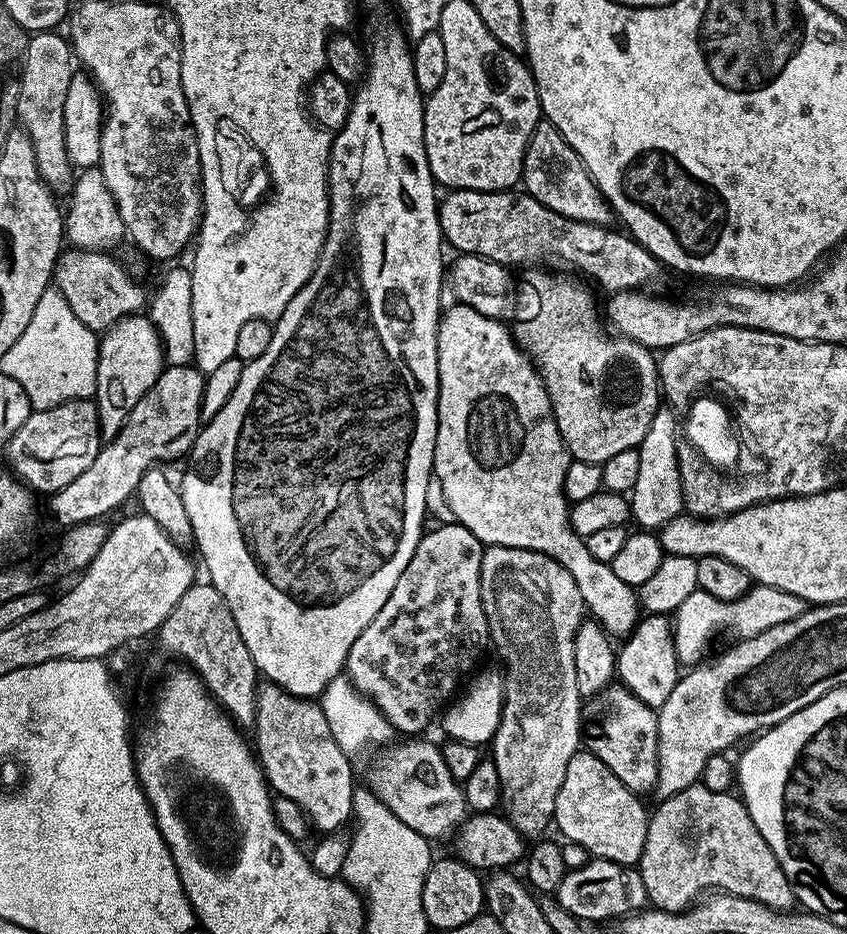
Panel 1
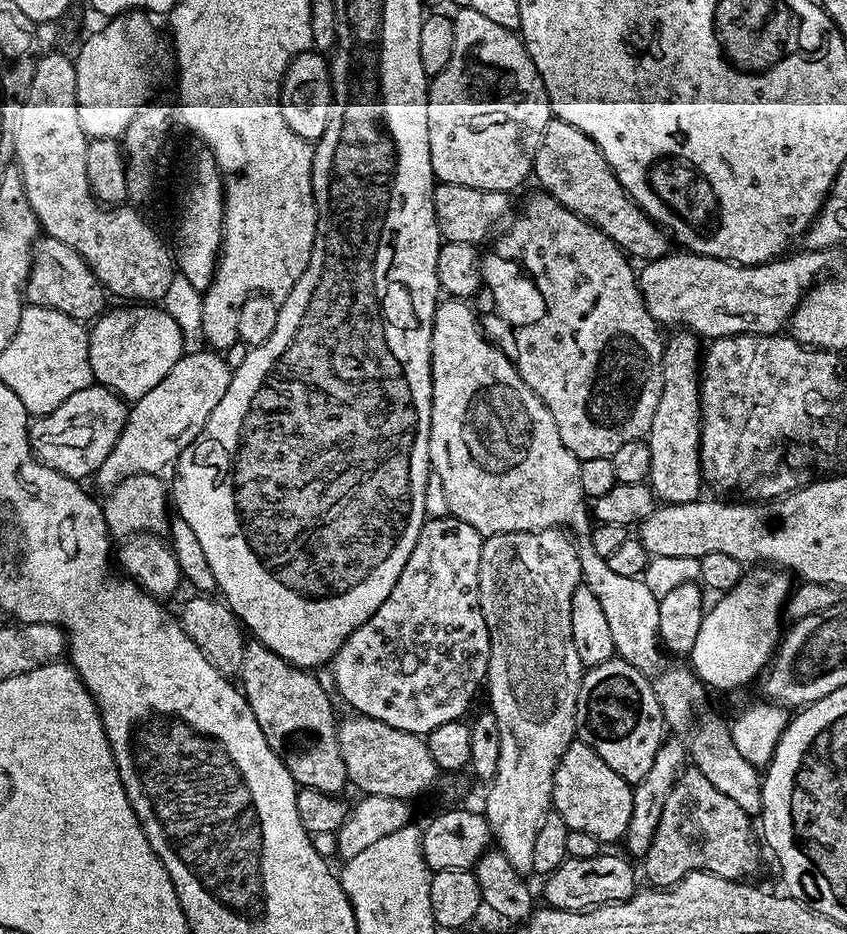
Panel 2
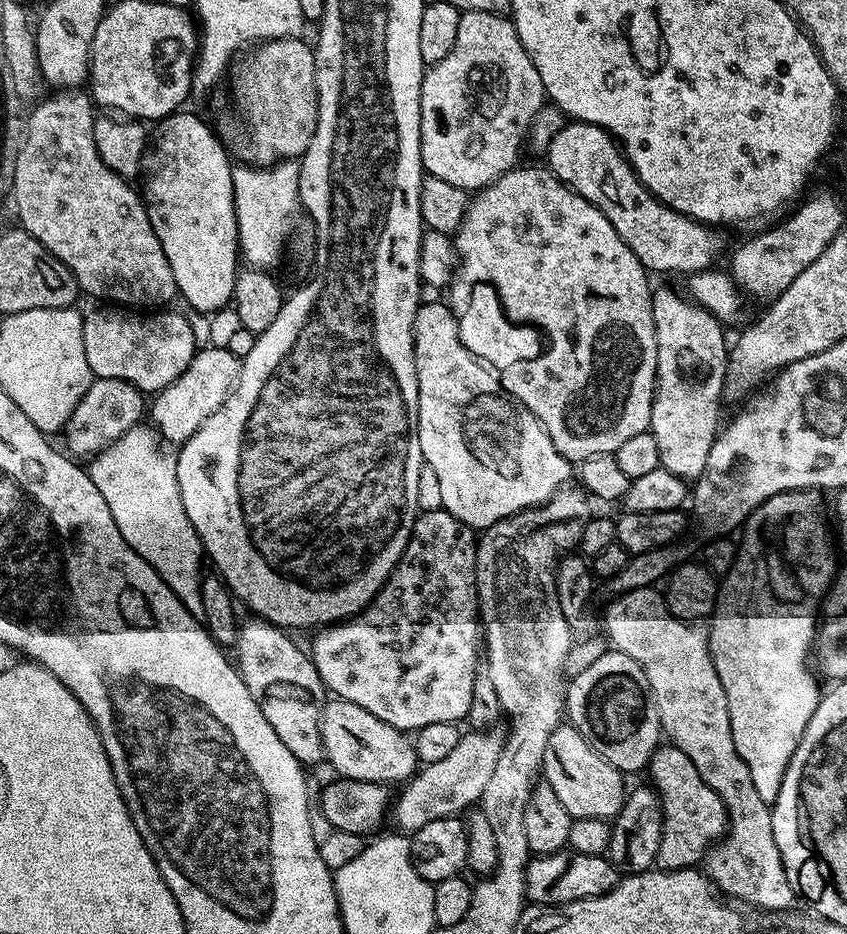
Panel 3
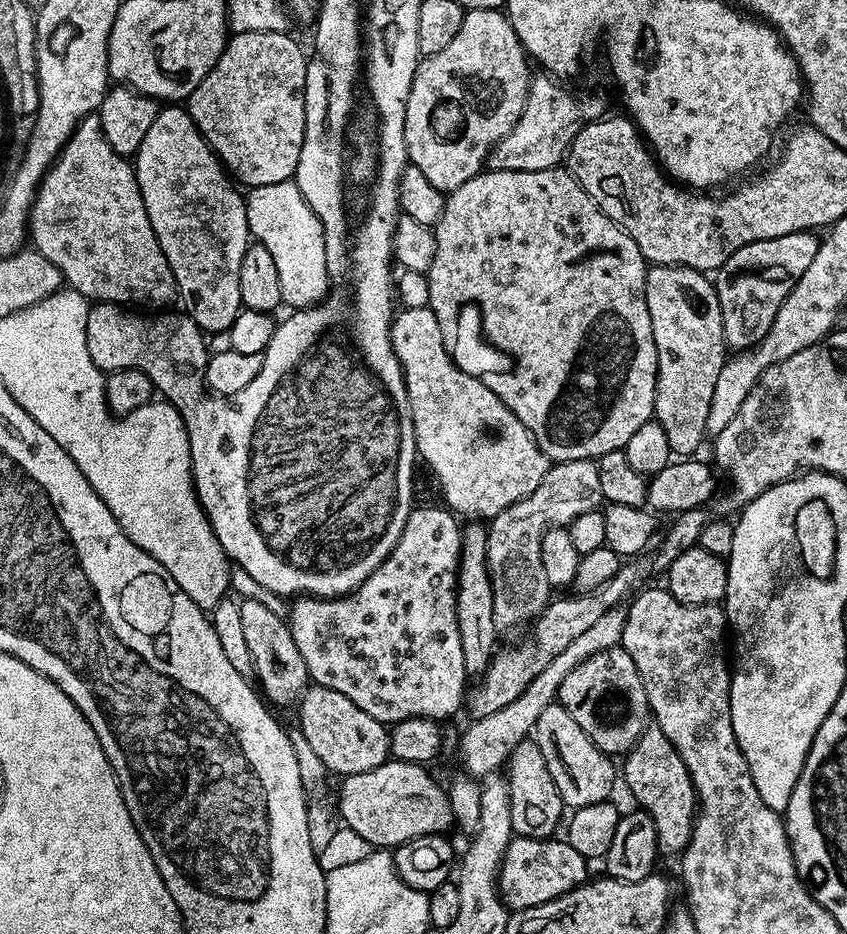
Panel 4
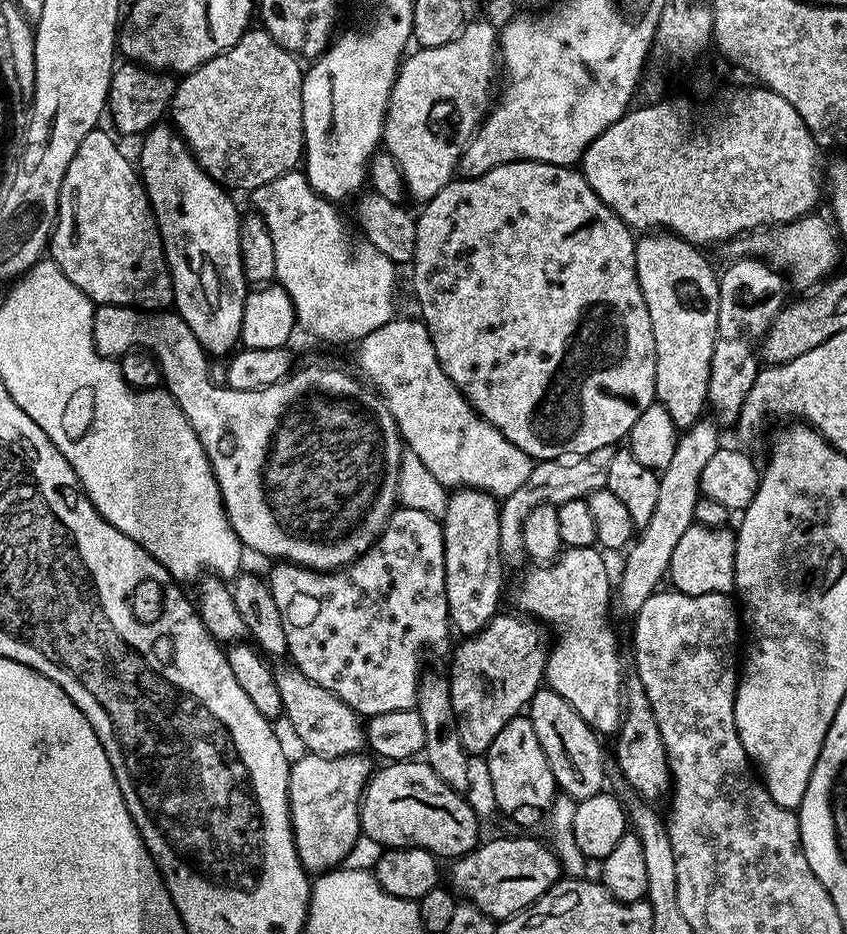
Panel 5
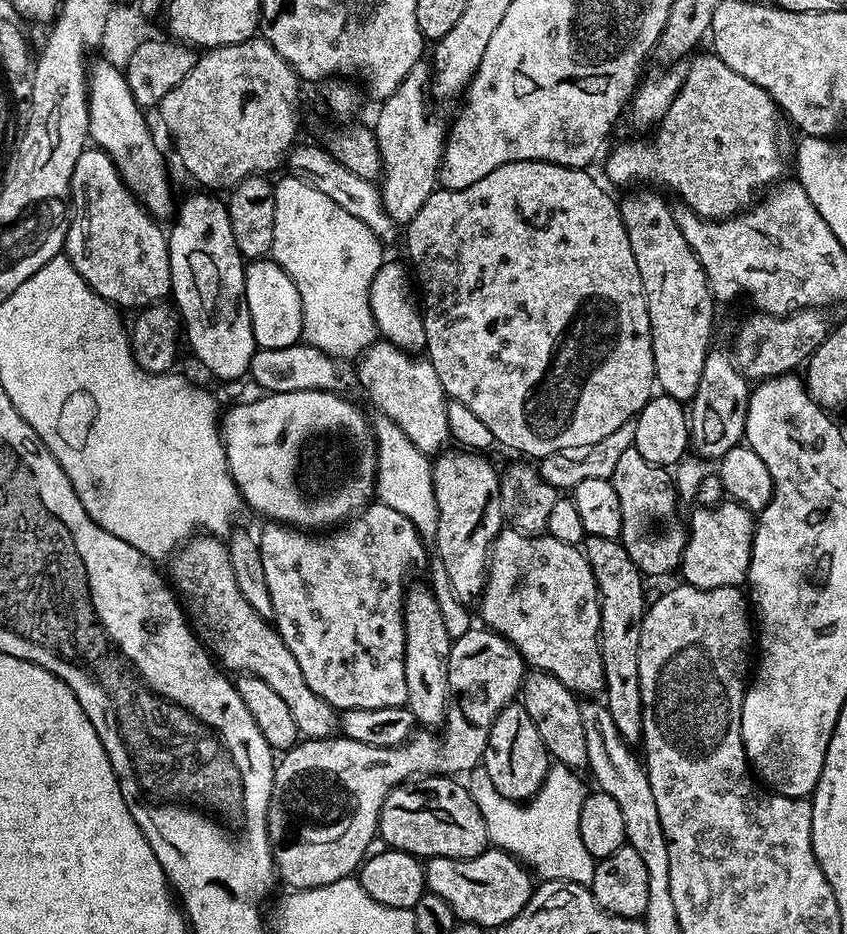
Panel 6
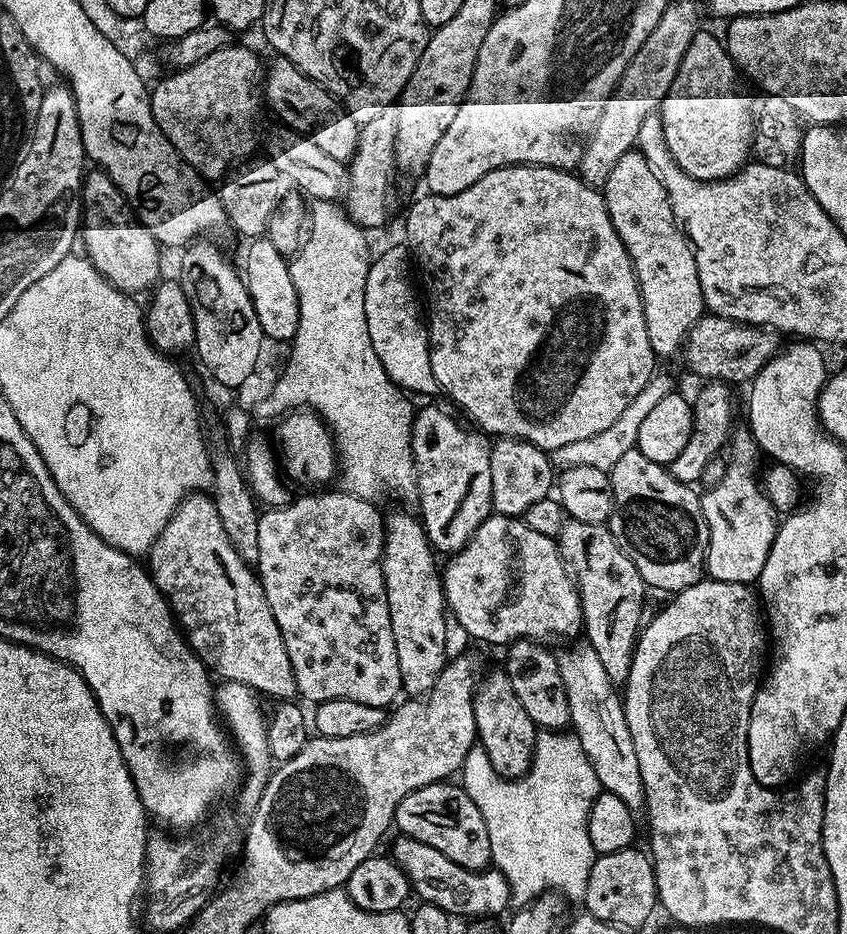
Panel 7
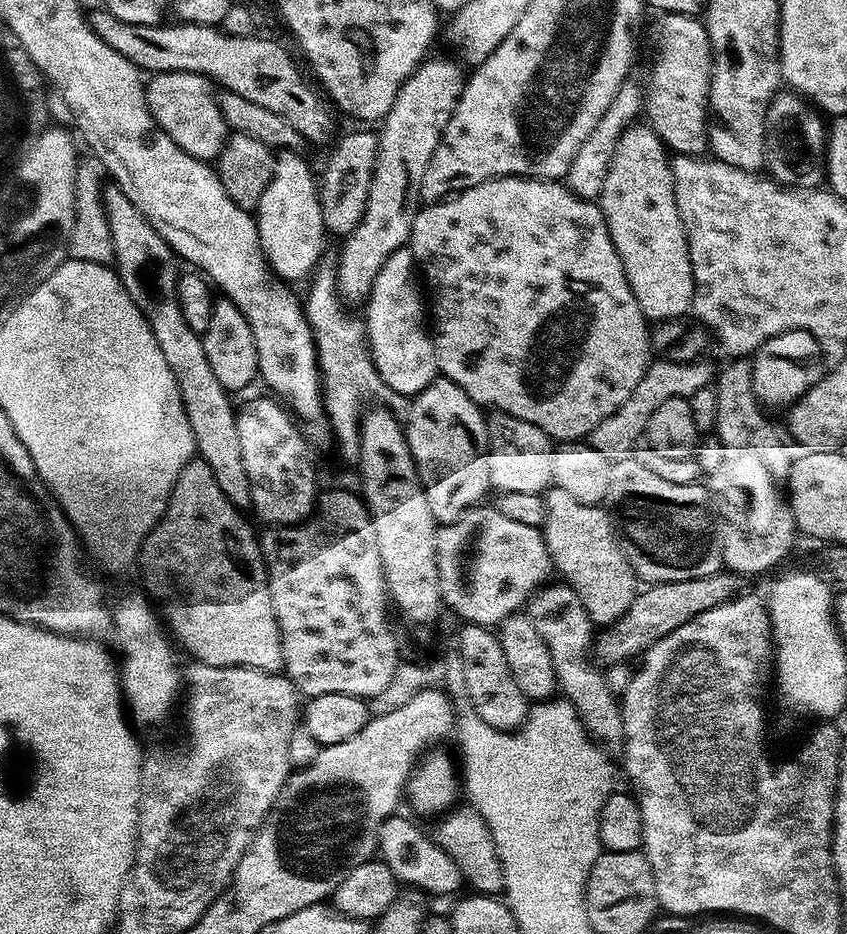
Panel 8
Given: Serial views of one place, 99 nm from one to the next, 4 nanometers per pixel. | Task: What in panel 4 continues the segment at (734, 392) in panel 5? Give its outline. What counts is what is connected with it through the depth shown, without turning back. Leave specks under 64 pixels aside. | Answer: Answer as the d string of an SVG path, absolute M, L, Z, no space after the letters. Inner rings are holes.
M815 231L795 232L794 234L782 234L782 238L766 238L762 242L750 242L742 246L742 250L734 250L730 258L718 269L714 276L718 302L722 306L722 330L724 331L724 342L729 349L747 350L753 344L762 342L790 290L806 274L806 266L814 262L814 254L818 254L818 246L821 237Z

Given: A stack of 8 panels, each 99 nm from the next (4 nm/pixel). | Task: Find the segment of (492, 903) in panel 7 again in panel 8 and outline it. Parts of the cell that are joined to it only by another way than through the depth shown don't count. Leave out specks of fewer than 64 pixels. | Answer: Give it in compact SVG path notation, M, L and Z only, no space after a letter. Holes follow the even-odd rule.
M400 815L388 816L378 830L376 847L379 859L383 860L386 866L390 866L390 870L401 885L415 886L421 893L429 892L432 896L455 897L461 891L459 888L462 888L462 877L458 866L454 866L451 858L436 845L427 831L423 832L418 825L411 824L406 817Z

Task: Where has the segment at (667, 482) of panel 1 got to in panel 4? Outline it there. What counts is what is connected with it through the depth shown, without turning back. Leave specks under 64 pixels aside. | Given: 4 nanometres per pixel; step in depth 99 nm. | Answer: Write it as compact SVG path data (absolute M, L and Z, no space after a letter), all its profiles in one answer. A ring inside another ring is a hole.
M658 264L648 268L646 306L650 310L654 346L658 354L654 419L662 426L662 430L666 430L666 442L670 442L670 450L677 457L688 458L699 453L696 451L700 443L706 440L706 417L710 415L714 385L718 383L718 374L722 374L726 359L722 306L718 302L715 283L705 273L681 264Z

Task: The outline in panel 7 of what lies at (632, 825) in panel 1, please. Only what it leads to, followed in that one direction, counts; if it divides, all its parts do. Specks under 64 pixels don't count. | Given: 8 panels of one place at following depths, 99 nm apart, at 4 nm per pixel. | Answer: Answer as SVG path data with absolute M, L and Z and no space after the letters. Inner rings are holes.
M513 640L507 645L508 657L502 664L503 671L507 672L510 678L510 686L514 686L514 694L518 694L518 702L522 702L526 714L536 723L540 730L564 730L571 725L570 698L566 698L566 686L562 686L562 674L560 673L560 661L557 653L551 652L551 647L534 640Z

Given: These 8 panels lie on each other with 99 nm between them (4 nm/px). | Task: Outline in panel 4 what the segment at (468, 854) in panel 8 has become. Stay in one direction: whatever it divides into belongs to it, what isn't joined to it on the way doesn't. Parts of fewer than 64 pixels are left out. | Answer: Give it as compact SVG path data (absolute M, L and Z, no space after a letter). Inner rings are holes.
M390 758L382 766L374 766L374 770L366 770L362 774L354 774L353 776L343 777L340 784L340 810L338 806L338 816L341 821L350 830L354 830L358 834L358 838L365 845L371 846L376 850L395 850L400 844L405 844L410 838L415 836L438 836L447 833L453 827L454 821L452 819L452 811L450 810L450 802L448 801L448 793L443 787L441 789L436 785L434 777L428 773L429 769L422 764L411 764L410 762L402 762L401 760Z

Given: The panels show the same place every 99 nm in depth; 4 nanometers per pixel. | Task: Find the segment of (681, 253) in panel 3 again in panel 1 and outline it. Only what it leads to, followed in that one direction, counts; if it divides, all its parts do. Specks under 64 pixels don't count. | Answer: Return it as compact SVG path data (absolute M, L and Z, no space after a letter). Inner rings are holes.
M541 122L530 138L524 159L522 188L529 196L542 202L542 206L550 206L554 214L562 214L587 224L608 226L613 223L613 210L590 178L582 158L578 158L578 154L553 124Z

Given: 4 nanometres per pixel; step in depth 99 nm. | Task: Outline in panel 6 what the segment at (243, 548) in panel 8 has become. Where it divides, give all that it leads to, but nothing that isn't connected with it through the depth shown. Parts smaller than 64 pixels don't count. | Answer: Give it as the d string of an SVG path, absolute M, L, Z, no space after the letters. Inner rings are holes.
M207 534L193 535L171 557L171 564L170 583L184 615L200 643L212 653L221 669L262 678L262 682L269 684L286 701L294 722L298 722L301 737L329 739L338 728L337 709L331 708L314 694L314 690L310 690L310 686L306 686L302 669L298 667L294 654L290 654L286 642L282 642L275 627L265 617L259 616L246 598L242 598L242 590L238 590L238 581L234 579L234 569L230 566L227 543Z

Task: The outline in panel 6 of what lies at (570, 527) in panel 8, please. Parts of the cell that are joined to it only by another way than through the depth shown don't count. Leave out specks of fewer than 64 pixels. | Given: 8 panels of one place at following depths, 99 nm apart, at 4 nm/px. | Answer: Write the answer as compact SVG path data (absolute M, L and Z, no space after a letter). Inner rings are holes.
M588 536L583 541L582 551L590 562L600 595L600 649L604 671L602 702L610 710L610 718L614 718L618 734L622 734L627 744L636 746L642 738L642 690L638 678L638 650L646 611L645 581L640 569L634 566L630 554L626 554L624 545L615 540Z

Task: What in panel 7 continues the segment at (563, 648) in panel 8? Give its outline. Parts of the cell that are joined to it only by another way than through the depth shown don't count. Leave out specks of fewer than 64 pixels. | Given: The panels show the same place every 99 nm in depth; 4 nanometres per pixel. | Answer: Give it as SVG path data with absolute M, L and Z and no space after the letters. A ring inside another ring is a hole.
M587 642L576 643L558 656L562 686L566 686L566 698L570 698L571 731L586 758L590 758L601 789L618 794L618 798L630 806L632 813L639 813L644 806L642 770L638 770L638 754L634 754L634 738L630 738L630 726L626 726L621 693L606 675L606 669L598 658L598 650Z

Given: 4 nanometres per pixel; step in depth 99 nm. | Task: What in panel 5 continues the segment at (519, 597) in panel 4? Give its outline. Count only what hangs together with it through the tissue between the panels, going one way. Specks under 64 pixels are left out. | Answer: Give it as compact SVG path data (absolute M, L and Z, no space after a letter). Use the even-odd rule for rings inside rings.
M615 447L603 448L602 450L594 450L585 456L566 456L558 460L541 460L533 467L530 478L526 478L526 482L518 490L514 490L514 494L503 497L500 504L500 551L505 557L521 555L524 552L524 542L522 540L522 526L526 522L526 518L530 514L530 510L534 510L540 504L565 504L567 500L579 500L587 498L592 492L597 492L600 488L608 487L608 471L610 470L610 462L614 459L617 449Z

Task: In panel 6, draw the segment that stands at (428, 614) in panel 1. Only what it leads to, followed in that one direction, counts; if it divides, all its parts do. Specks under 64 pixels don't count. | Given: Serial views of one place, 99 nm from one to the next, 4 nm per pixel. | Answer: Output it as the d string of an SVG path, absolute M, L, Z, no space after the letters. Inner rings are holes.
M379 502L369 503L368 507L357 512L351 520L325 531L323 534L313 534L279 522L268 522L258 533L260 553L262 554L262 571L266 573L266 586L270 586L270 602L272 603L271 619L277 634L286 642L290 654L302 669L302 678L306 678L306 686L318 694L331 708L341 713L346 710L378 710L382 706L405 706L406 698L406 666L404 665L404 594L406 583L404 579L423 565L426 560L426 541L418 534L414 522L406 518L398 510L390 510L390 506Z

